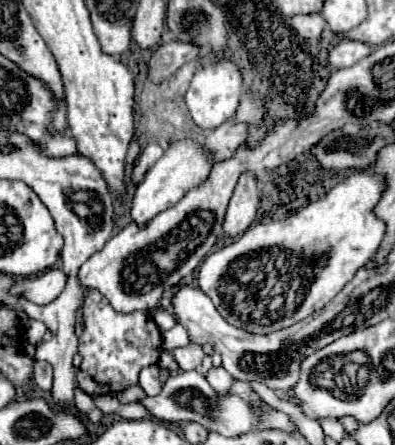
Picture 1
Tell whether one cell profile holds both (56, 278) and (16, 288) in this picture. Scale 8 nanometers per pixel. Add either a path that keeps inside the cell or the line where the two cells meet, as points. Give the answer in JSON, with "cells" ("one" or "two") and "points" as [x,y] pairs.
{"cells":"one","points":[[44,282]]}

